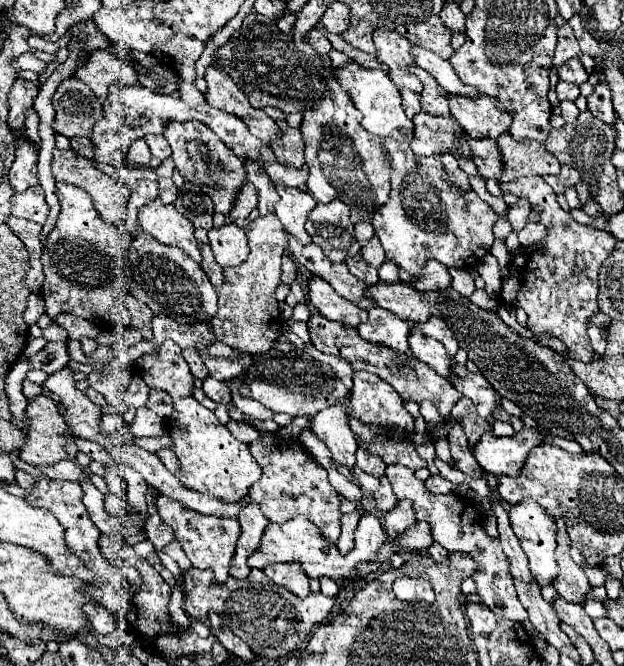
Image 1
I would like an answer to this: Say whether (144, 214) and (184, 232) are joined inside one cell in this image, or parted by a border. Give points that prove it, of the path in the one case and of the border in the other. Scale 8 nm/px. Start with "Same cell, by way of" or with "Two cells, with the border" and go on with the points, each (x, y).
Same cell, by way of (164, 224)

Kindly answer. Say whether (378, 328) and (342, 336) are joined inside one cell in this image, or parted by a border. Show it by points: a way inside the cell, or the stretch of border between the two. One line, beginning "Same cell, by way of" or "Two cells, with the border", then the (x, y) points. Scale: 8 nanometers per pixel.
Two cells, with the border (357, 328), (358, 333), (366, 341), (370, 341), (371, 344), (380, 344), (383, 346), (387, 346), (387, 348), (395, 349), (395, 352), (411, 354)

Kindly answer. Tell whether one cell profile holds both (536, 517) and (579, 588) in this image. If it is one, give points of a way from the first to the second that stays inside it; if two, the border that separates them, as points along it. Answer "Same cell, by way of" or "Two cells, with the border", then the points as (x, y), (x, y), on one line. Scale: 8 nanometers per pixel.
Two cells, with the border (552, 585), (554, 579), (559, 575), (559, 567), (555, 558), (555, 550), (557, 547), (557, 525), (555, 522), (555, 518)

